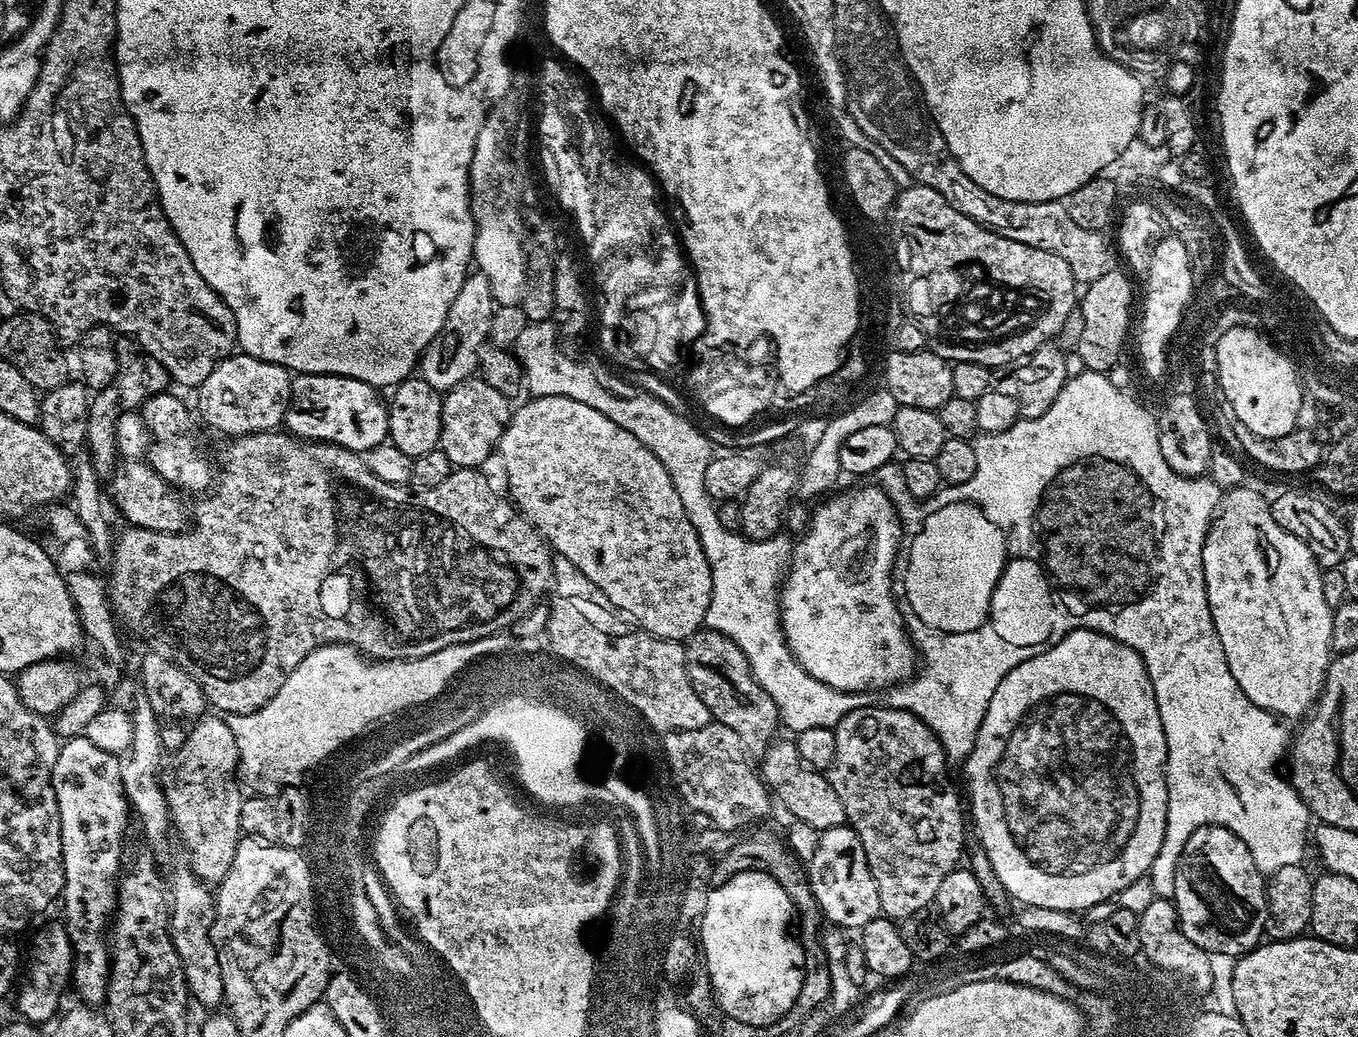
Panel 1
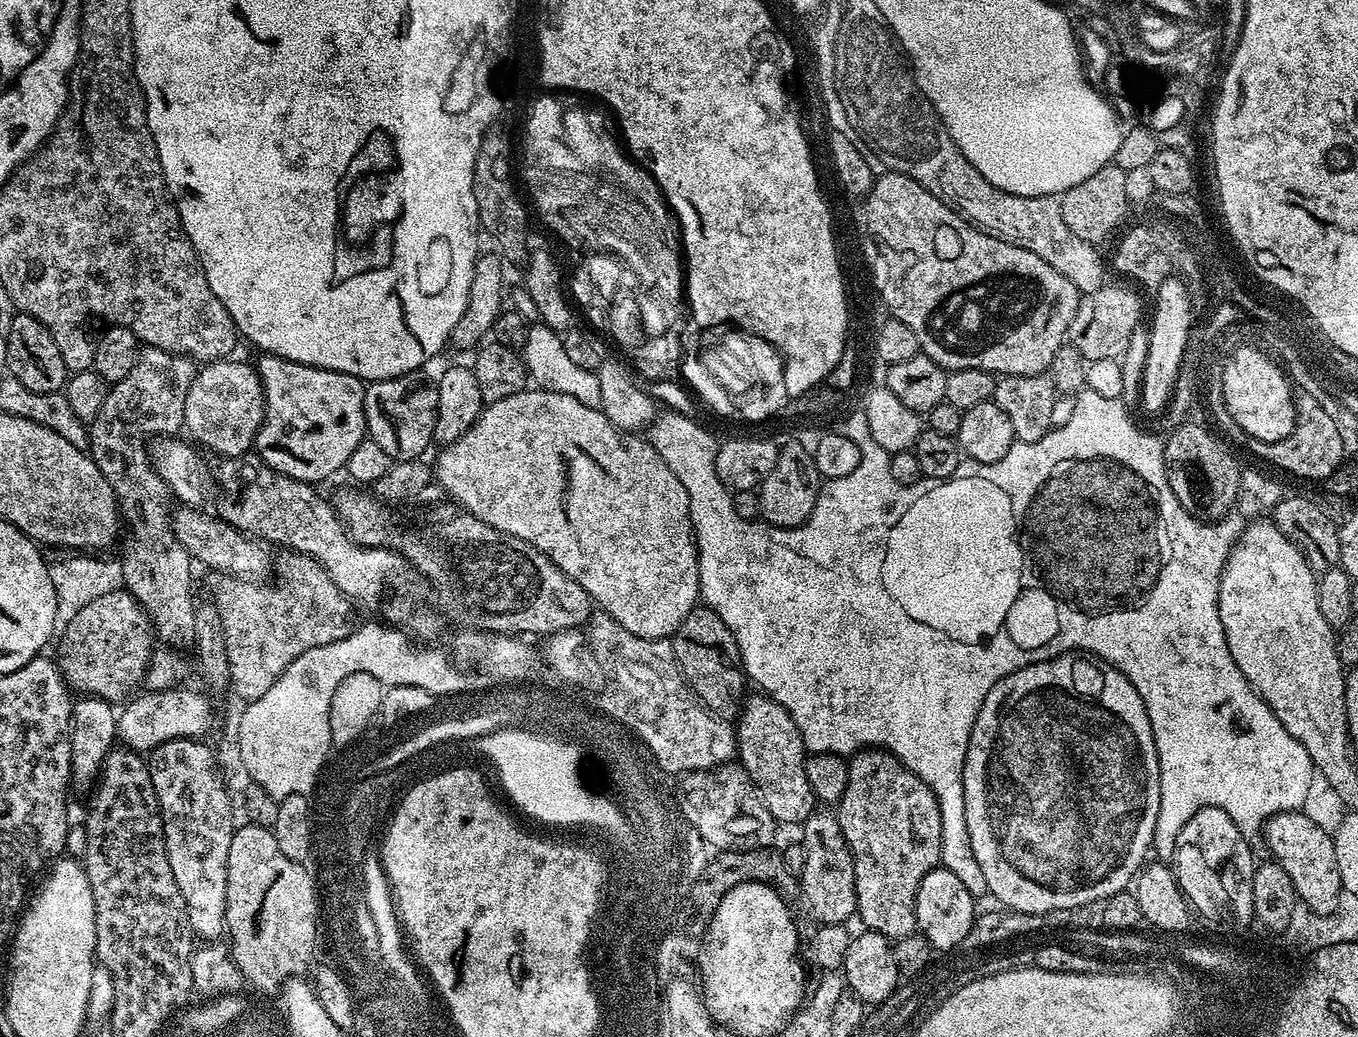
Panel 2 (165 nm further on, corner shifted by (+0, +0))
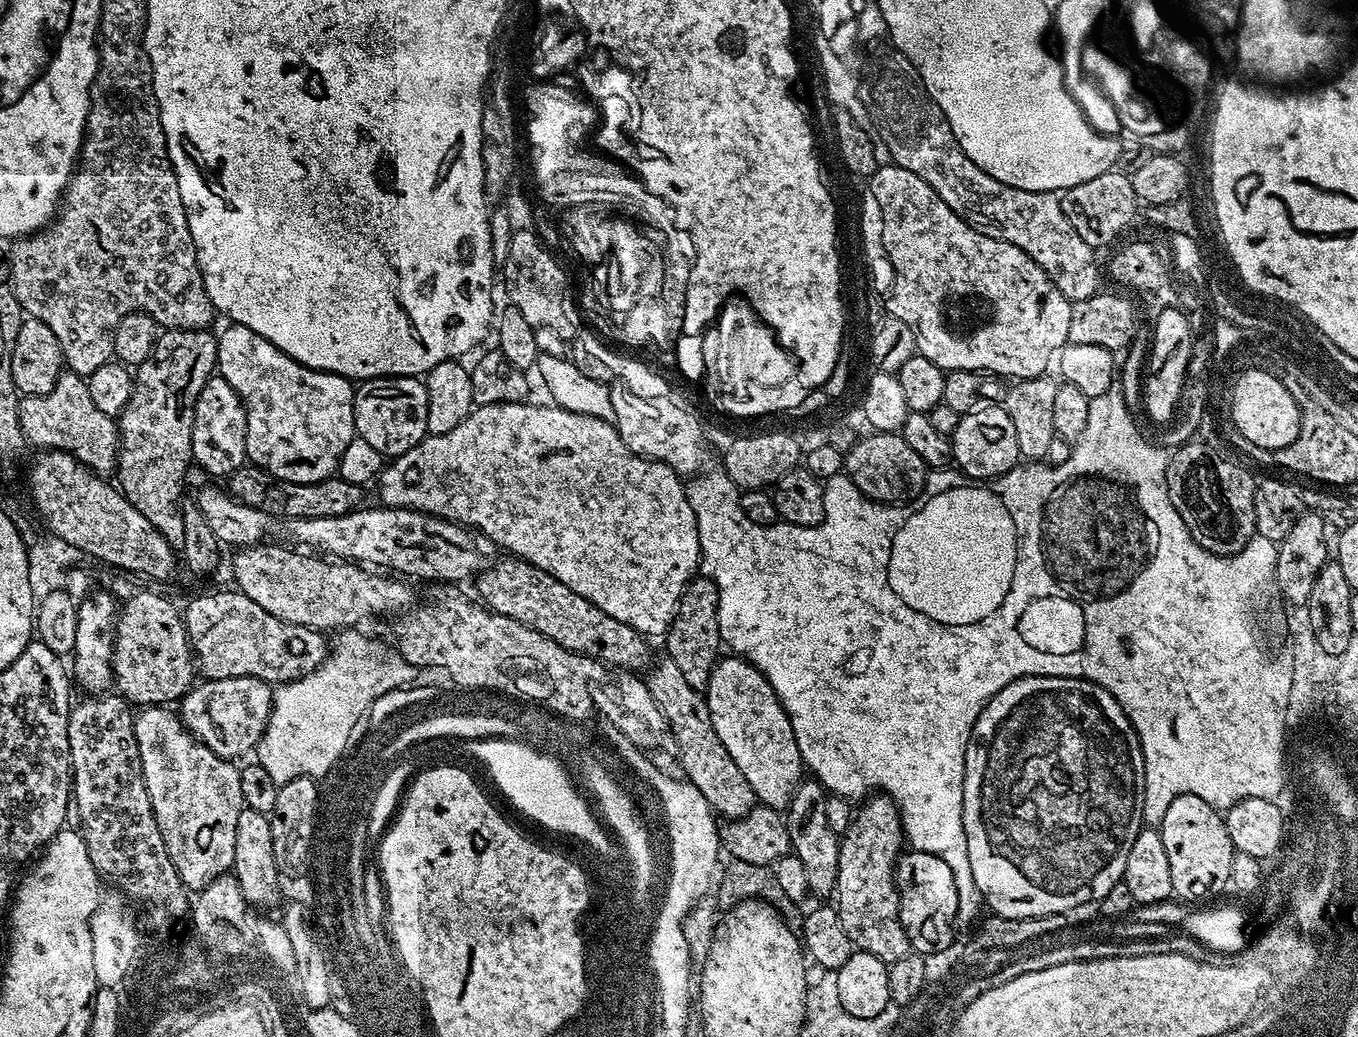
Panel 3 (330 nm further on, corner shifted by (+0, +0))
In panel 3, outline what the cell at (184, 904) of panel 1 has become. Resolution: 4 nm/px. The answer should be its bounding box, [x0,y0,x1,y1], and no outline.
[134,706,243,890]

